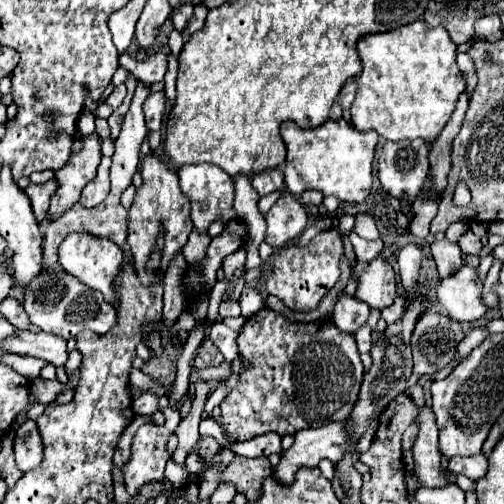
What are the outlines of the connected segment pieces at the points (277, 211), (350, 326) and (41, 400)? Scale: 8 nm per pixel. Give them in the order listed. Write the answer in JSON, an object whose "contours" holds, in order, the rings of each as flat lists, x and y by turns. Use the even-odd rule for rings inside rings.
{"contours":[[[286,192,268,210,266,222,268,222,266,242,278,250,284,248,286,244,292,244,296,236,304,232,308,224,308,214,300,200,292,198,292,194]],[[340,294,334,312,332,312,332,324,336,324,338,328,342,328,348,334,354,334,356,328,364,326,364,322,370,316,370,306,356,300,354,296,346,296]],[[36,378,30,386,30,394,34,397,36,404,50,404,56,400,56,394,62,392,64,386,58,380,44,380,44,378]]]}

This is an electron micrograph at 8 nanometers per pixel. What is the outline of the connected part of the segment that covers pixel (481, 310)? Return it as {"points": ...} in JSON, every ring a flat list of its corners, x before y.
{"points":[[462,266,450,278,440,280,436,296,448,316,456,322,472,324,486,314,486,306,482,304,482,282,470,266]]}

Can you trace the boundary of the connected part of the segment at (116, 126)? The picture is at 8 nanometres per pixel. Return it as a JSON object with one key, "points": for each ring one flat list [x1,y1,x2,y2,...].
{"points":[[126,94,122,106,116,108,116,110,112,112,112,116,108,118,108,124,110,124,110,130,112,130,112,138,118,138,118,134,120,134,120,126,122,126,122,118,124,118,124,114,128,112,130,102,132,102,132,98,130,98,130,94]]}

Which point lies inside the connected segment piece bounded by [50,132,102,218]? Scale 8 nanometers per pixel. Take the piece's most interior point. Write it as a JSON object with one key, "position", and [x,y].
{"position":[81,168]}

